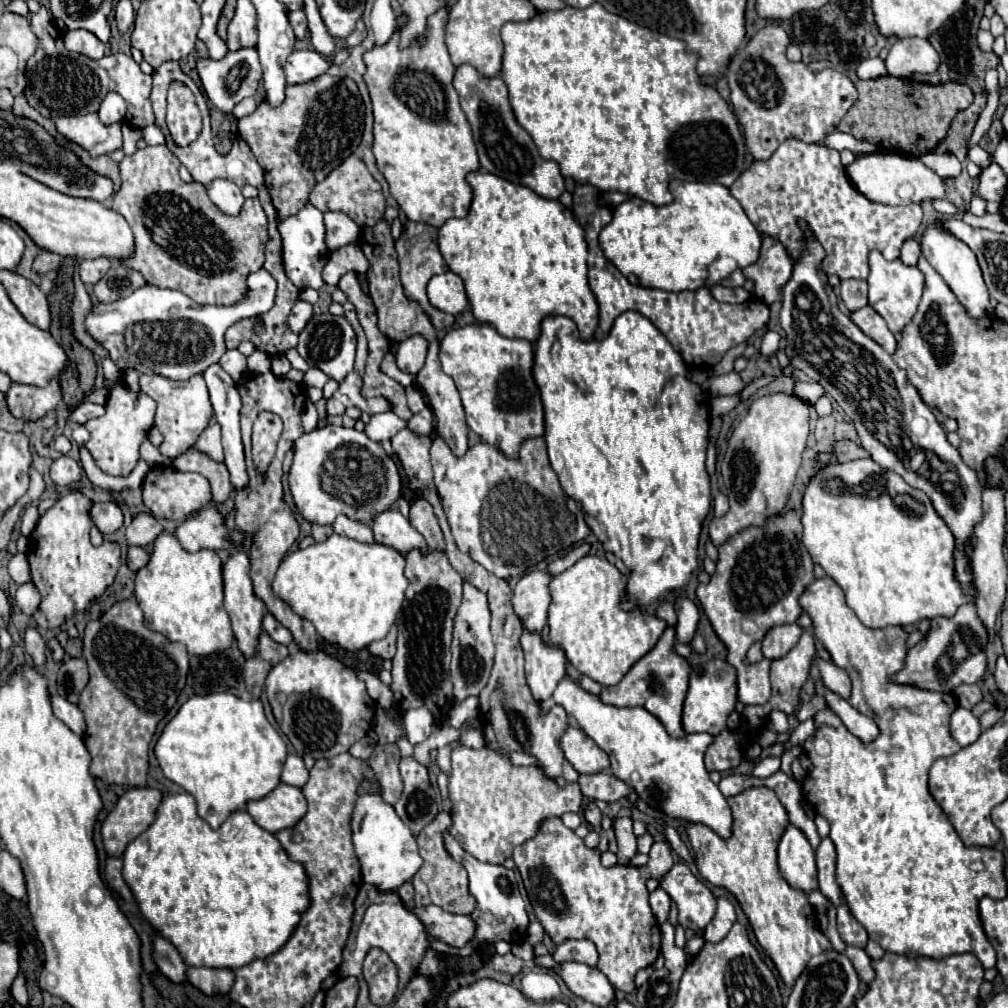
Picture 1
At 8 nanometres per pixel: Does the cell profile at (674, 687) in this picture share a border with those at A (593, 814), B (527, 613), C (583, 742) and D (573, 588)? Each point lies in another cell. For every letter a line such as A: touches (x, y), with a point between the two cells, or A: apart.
A: apart
B: apart
C: apart
D: touches (636, 661)

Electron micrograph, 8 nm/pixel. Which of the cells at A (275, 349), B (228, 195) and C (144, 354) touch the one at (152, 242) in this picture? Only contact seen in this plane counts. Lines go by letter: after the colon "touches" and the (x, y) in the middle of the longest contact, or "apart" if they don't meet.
A: touches (266, 229)
B: touches (219, 207)
C: touches (206, 304)

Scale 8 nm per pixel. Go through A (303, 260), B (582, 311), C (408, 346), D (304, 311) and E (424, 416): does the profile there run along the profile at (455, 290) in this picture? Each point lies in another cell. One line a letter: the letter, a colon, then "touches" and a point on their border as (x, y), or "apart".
A: apart
B: touches (463, 285)
C: apart
D: apart
E: apart

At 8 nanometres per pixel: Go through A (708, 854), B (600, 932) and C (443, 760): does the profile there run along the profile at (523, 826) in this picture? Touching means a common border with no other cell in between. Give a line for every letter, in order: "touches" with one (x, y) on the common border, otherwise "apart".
A: apart
B: touches (536, 834)
C: touches (450, 758)

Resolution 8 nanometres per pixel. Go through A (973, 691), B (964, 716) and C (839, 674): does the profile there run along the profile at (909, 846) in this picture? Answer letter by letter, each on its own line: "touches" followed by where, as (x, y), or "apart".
A: touches (955, 699)
B: touches (949, 729)
C: touches (847, 674)

